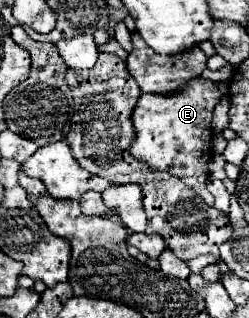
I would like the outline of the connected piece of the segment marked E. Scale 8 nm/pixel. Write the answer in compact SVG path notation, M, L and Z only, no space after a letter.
M191 78L179 94L141 94L131 114L135 126L135 138L131 142L131 154L141 162L147 162L151 170L167 170L193 188L209 206L213 194L205 188L209 178L207 164L211 160L211 116L221 92L215 82L205 78Z

